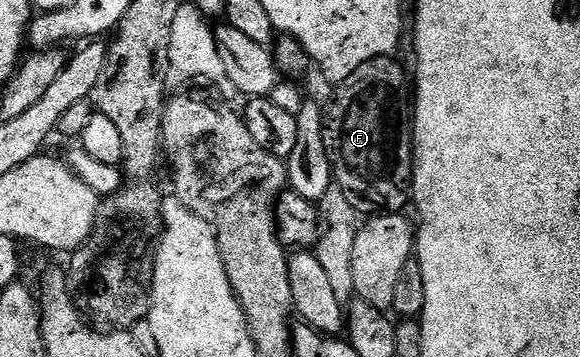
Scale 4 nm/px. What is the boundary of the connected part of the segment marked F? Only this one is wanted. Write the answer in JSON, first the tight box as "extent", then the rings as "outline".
{"extent":[322,56,414,215],"outline":[[[393,56],[377,57],[376,59],[368,59],[368,63],[360,63],[360,67],[356,67],[356,71],[352,71],[352,75],[348,75],[348,79],[344,79],[333,90],[334,98],[327,104],[324,109],[322,118],[322,134],[324,135],[324,147],[326,148],[326,158],[330,160],[330,171],[333,180],[336,182],[337,188],[345,193],[348,203],[352,203],[352,207],[358,209],[362,215],[381,215],[383,213],[402,213],[405,205],[408,205],[408,190],[412,185],[414,176],[414,155],[412,152],[412,133],[408,128],[408,114],[412,109],[412,93],[408,88],[406,90],[406,73],[402,70],[402,65]]]}

